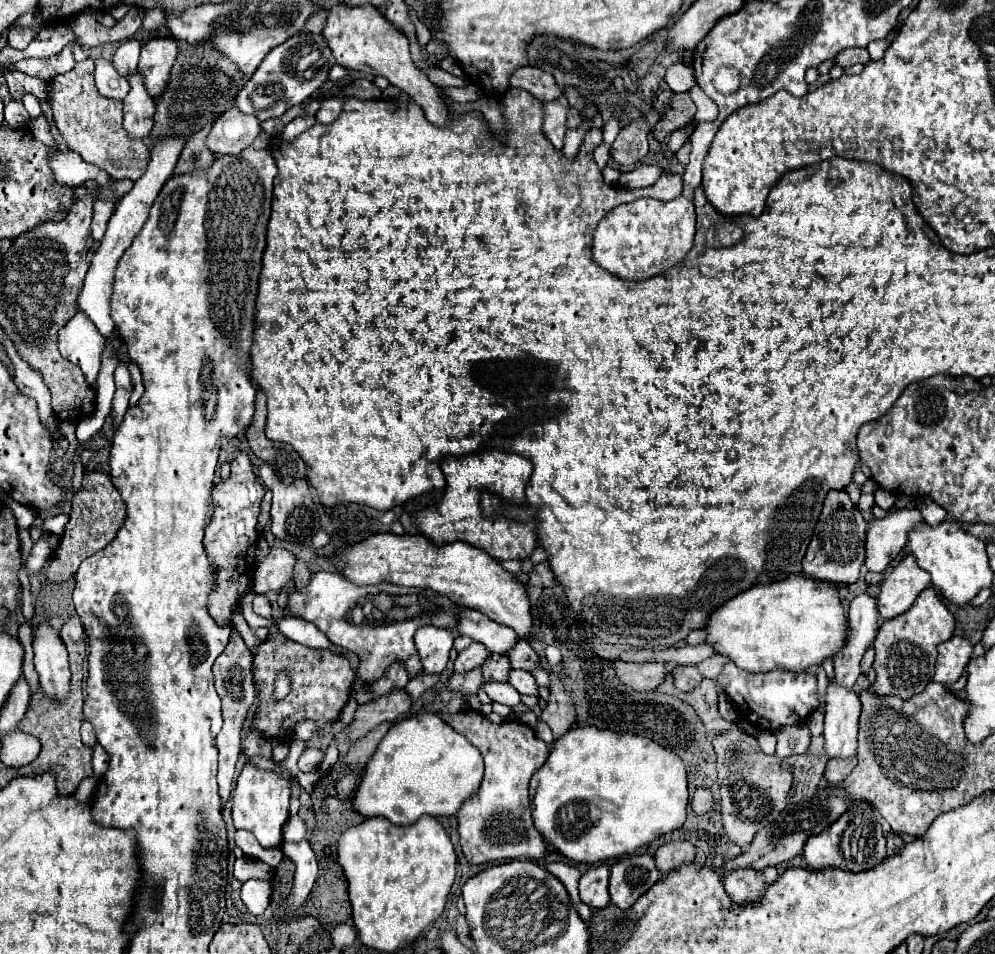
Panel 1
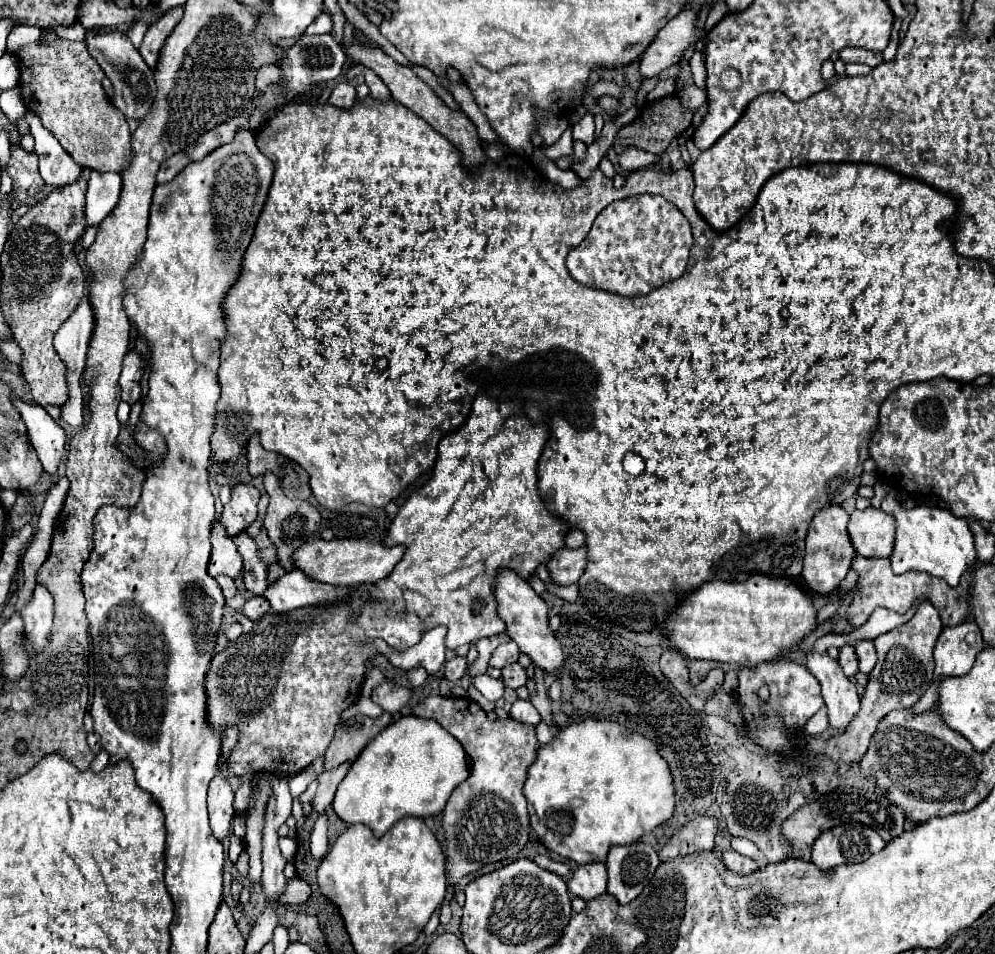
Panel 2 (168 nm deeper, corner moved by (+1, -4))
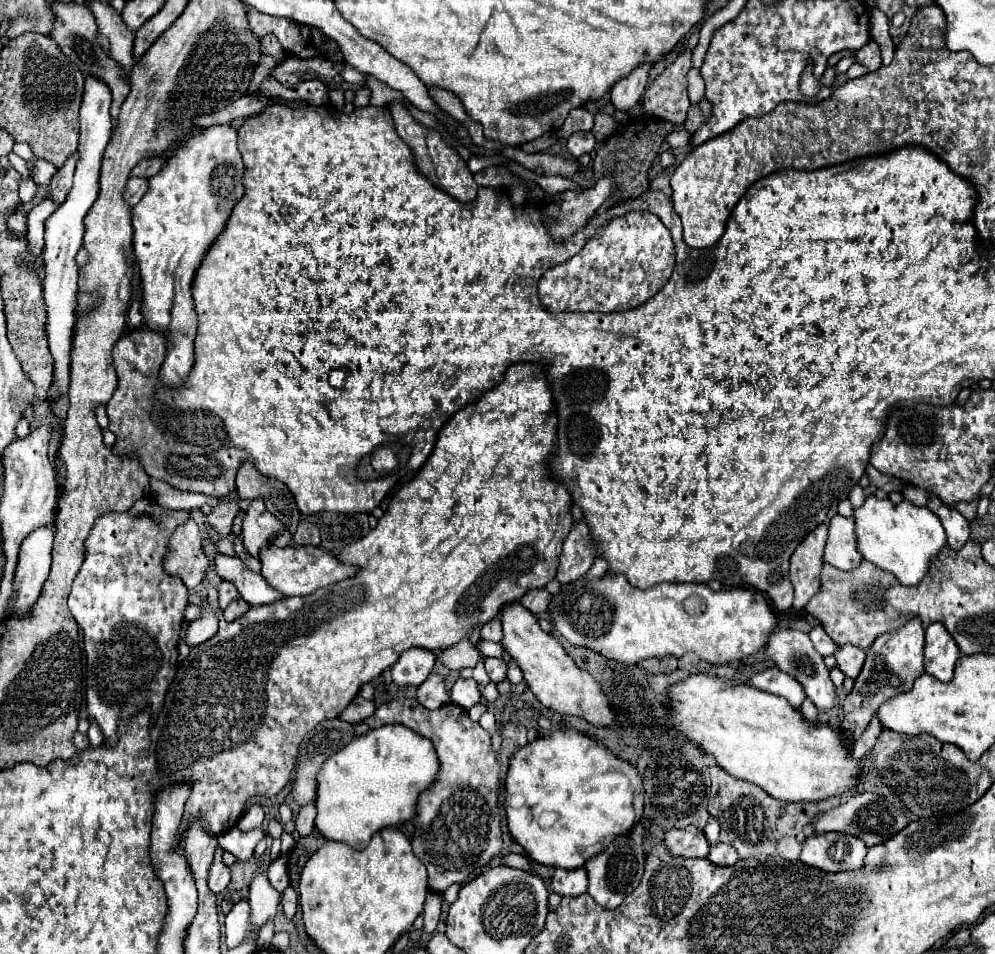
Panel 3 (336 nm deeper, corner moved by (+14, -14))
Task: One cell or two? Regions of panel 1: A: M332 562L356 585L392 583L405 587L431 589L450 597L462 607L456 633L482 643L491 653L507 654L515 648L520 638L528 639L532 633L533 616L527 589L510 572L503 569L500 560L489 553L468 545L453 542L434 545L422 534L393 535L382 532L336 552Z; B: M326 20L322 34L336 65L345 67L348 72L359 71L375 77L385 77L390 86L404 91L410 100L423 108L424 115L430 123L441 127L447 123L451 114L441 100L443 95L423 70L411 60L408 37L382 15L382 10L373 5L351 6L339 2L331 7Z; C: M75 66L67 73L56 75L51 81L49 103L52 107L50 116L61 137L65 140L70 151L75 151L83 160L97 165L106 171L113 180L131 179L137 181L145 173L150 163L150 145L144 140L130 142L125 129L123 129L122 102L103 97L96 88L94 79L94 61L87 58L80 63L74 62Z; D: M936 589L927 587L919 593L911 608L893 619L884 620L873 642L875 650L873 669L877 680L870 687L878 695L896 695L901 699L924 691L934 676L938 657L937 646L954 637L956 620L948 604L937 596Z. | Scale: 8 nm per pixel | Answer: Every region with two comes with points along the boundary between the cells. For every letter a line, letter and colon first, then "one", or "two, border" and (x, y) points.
A: two, border (462, 608), (475, 608), (498, 622), (510, 626), (520, 637)
B: one
C: one
D: one

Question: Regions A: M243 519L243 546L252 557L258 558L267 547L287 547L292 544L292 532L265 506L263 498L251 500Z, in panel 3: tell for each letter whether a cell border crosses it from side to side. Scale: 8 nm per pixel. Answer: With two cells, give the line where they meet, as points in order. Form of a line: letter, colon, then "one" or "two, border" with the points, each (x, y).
A: one

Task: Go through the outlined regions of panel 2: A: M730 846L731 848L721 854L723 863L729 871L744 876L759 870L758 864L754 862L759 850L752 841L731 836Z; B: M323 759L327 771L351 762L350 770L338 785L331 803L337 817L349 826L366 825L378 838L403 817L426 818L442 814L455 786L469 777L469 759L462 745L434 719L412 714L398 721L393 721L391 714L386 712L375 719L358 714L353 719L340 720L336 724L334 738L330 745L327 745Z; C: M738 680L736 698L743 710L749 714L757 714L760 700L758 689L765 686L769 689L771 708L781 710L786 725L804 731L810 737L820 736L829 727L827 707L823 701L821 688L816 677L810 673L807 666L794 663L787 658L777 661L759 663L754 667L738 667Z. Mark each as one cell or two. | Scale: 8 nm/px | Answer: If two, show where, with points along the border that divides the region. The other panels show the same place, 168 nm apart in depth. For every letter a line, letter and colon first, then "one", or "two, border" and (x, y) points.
A: two, border (730, 848), (742, 853), (753, 859)
B: two, border (393, 722), (373, 736), (364, 745), (353, 762)
C: two, border (824, 706), (805, 723), (802, 730)

